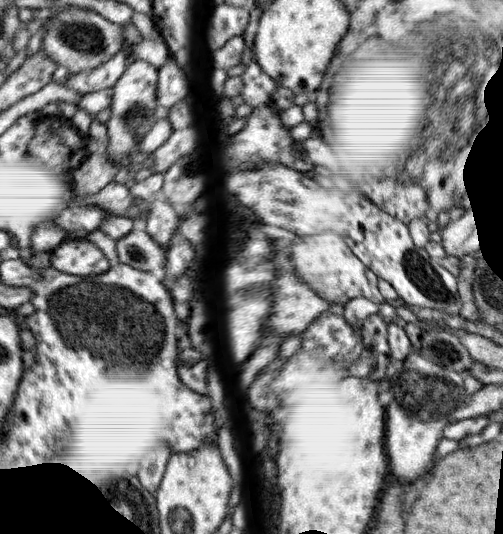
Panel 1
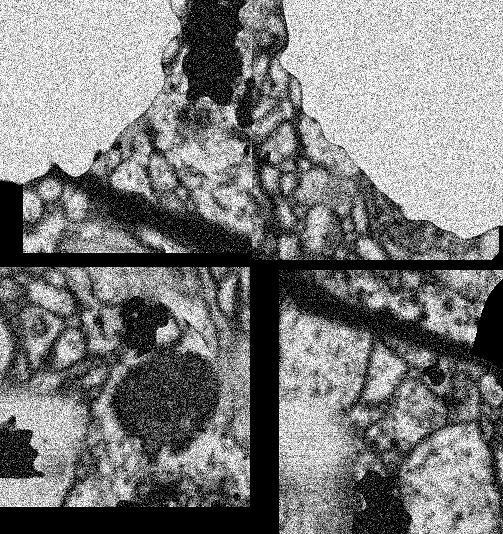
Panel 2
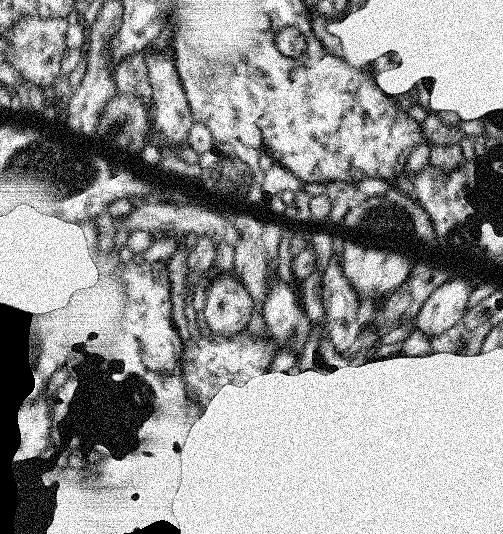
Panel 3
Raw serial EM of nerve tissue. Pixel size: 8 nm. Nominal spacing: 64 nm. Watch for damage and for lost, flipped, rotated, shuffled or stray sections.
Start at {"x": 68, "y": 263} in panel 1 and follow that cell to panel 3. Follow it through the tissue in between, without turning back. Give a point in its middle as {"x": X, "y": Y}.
{"x": 229, "y": 309}

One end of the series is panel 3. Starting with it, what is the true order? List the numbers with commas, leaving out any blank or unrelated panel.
3, 2, 1

